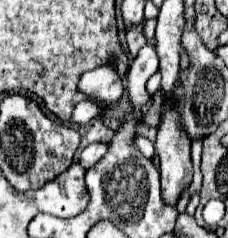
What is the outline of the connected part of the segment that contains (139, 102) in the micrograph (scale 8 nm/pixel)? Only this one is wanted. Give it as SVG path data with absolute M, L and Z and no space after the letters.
M145 44L145 48L137 54L137 58L131 62L127 74L125 74L125 82L127 82L127 92L129 92L129 102L133 104L133 108L141 110L147 102L149 102L149 92L145 90L145 84L149 80L151 74L155 74L159 70L159 58L153 46Z

